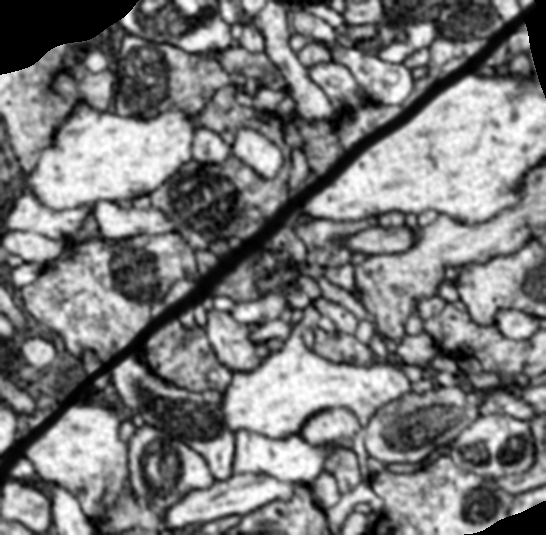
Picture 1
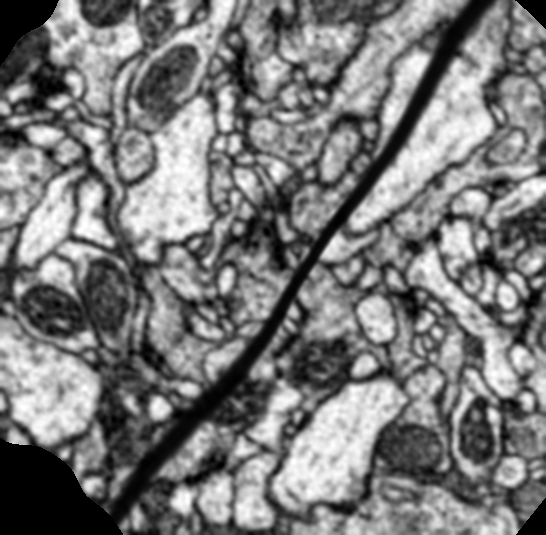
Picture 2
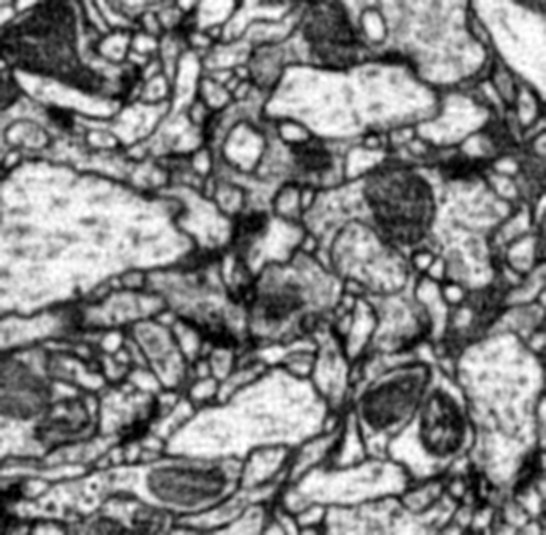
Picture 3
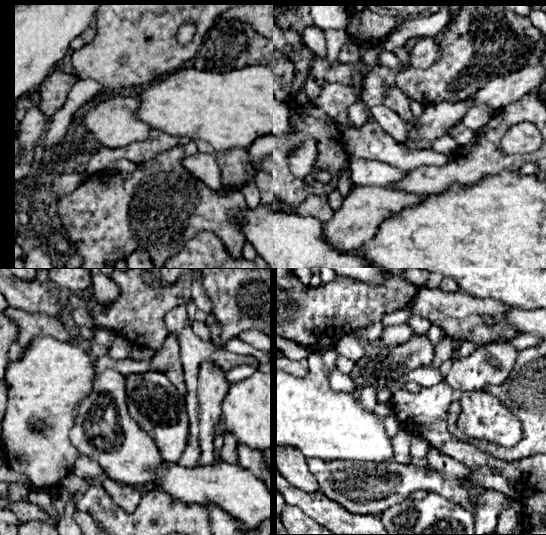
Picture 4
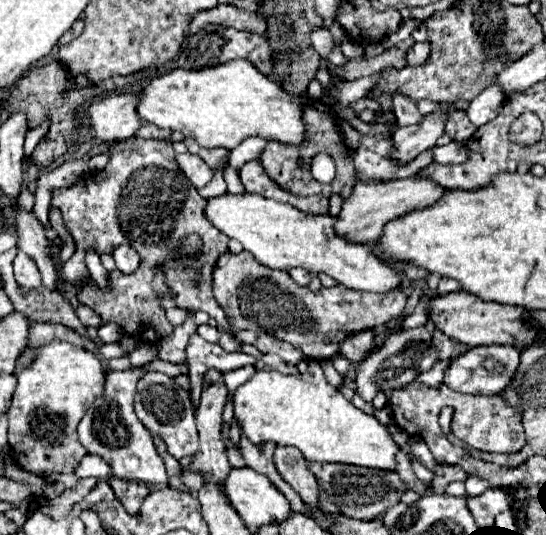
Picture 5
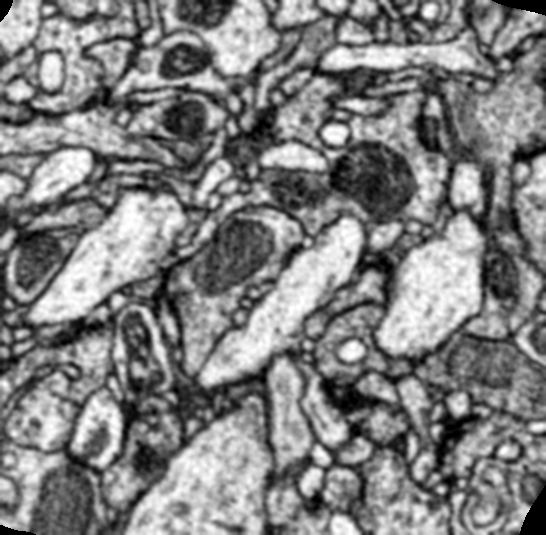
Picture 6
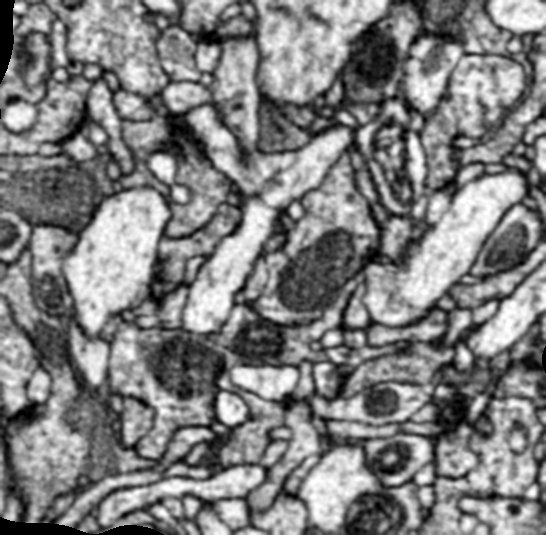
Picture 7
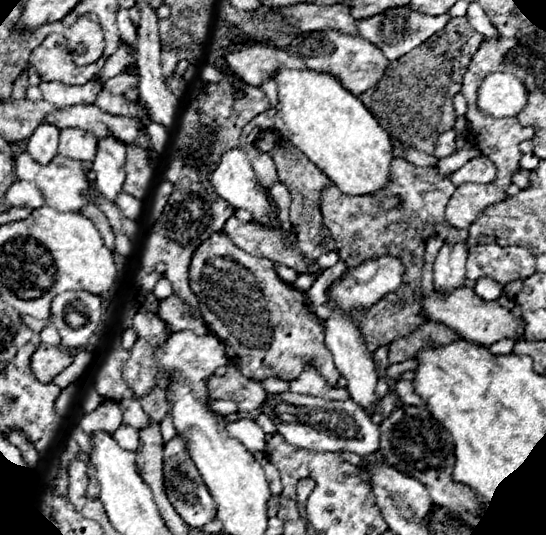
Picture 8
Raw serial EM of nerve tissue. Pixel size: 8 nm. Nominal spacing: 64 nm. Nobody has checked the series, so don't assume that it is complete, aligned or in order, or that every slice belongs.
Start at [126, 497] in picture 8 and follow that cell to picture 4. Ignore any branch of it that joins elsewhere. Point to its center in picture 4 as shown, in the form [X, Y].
[235, 490]

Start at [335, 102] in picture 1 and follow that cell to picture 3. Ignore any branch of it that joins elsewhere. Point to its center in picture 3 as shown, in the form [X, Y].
[136, 120]

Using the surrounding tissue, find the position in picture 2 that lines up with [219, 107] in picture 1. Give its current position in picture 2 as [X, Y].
[407, 366]

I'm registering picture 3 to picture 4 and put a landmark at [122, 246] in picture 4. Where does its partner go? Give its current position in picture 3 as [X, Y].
[437, 241]

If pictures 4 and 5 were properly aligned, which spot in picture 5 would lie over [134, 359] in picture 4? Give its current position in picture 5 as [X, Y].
[137, 358]

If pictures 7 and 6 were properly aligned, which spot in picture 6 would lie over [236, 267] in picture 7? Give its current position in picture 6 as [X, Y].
[309, 272]

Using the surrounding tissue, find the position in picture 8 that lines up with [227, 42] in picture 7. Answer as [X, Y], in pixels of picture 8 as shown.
[492, 313]

